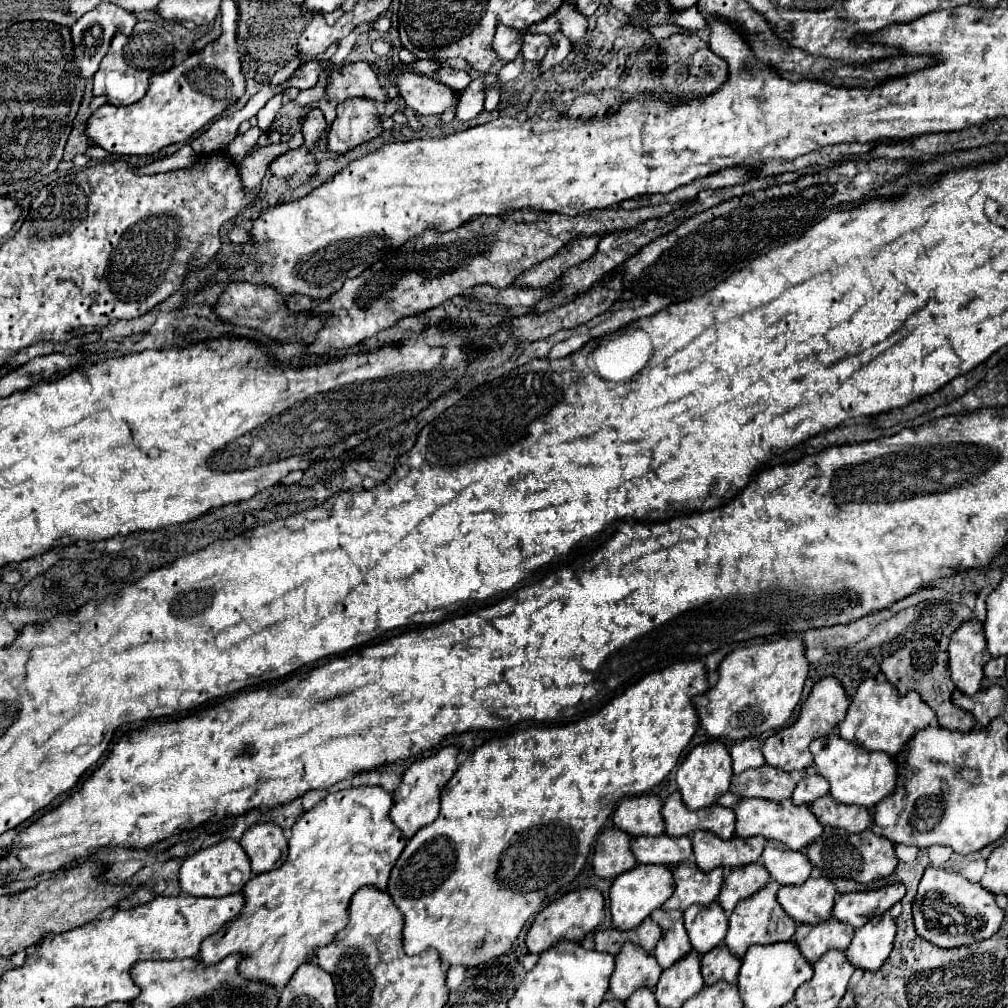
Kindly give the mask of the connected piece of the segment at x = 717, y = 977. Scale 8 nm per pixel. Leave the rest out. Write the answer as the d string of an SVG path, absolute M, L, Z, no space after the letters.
M719 945L715 947L715 951L709 951L701 957L701 973L707 985L713 985L717 981L735 983L739 967L741 959L735 959L735 955L731 955L725 945Z

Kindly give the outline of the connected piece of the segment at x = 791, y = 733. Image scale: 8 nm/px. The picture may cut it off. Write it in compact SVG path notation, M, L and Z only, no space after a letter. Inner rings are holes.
M825 677L821 681L815 683L815 687L811 689L807 701L803 703L801 707L801 713L799 713L799 719L791 725L791 727L785 727L781 731L777 731L775 735L771 735L765 743L763 743L763 757L765 757L765 763L769 767L779 767L783 771L799 771L799 769L807 769L811 763L813 763L813 755L809 751L809 743L817 737L823 737L823 735L829 735L835 731L835 727L839 725L839 721L845 719L845 713L847 713L847 707L849 707L849 701L847 701L847 695L843 691L843 687L839 685L837 679L833 677ZM785 765L799 765L799 769L793 769L793 767L785 767Z

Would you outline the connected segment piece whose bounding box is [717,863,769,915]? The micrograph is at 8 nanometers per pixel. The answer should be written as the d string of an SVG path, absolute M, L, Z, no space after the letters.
M759 863L733 867L731 873L723 881L723 887L717 895L717 901L725 909L725 913L729 915L741 899L747 899L753 893L757 893L761 887L767 885L767 881L769 881L767 869Z

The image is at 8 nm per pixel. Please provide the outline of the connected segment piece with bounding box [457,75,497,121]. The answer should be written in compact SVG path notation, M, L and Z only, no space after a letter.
M483 75L483 77L471 81L471 85L463 91L461 101L457 105L457 119L459 121L469 121L483 111L483 87L493 85L495 79L497 79L495 75Z

